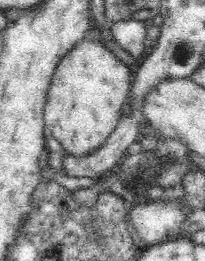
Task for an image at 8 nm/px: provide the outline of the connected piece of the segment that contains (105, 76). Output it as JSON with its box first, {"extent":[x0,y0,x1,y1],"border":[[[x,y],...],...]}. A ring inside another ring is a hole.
{"extent":[43,37,130,156],"border":[[[85,37],[58,63],[43,107],[45,127],[66,156],[92,155],[116,129],[130,90],[129,66],[107,50],[100,37]]]}

